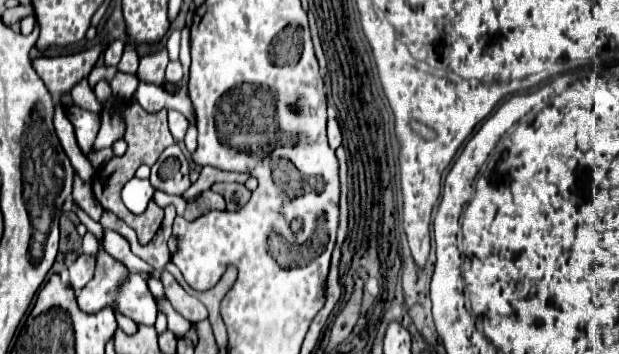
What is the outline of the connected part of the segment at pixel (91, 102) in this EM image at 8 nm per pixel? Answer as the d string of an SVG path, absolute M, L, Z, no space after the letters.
M82 79L71 90L73 104L86 110L99 113L102 110L102 104L97 101L97 98L90 88L87 79Z

